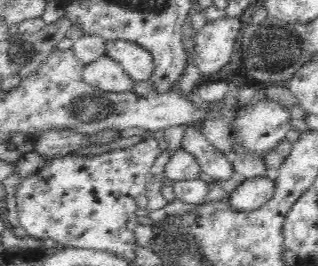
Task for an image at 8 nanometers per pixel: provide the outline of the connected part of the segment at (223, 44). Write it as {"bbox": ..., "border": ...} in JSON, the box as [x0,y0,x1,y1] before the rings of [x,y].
{"bbox":[190,17,241,77],"border":[[[224,17],[218,21],[207,22],[197,31],[190,63],[200,71],[200,76],[208,77],[226,67],[241,28],[240,18]]]}

